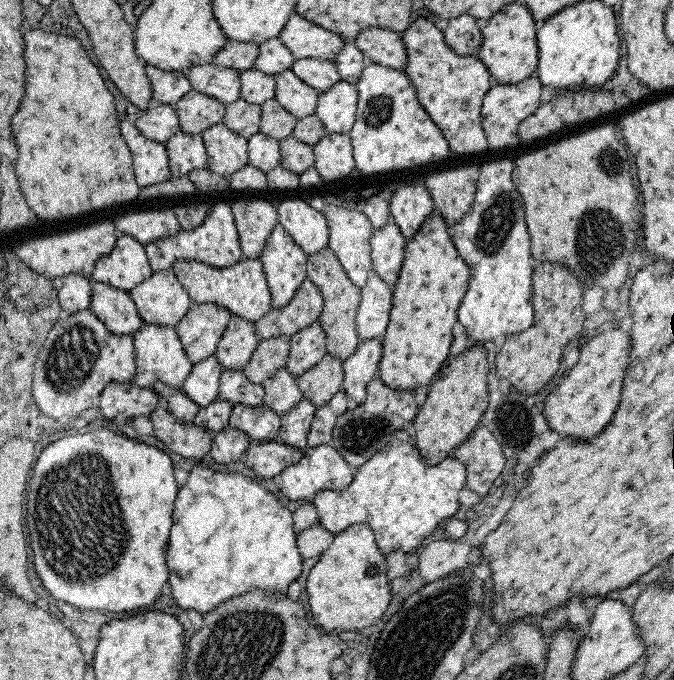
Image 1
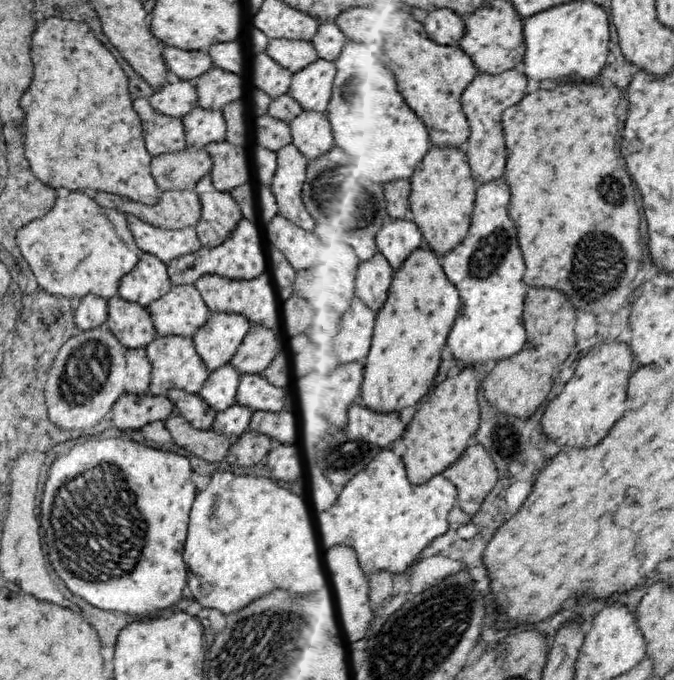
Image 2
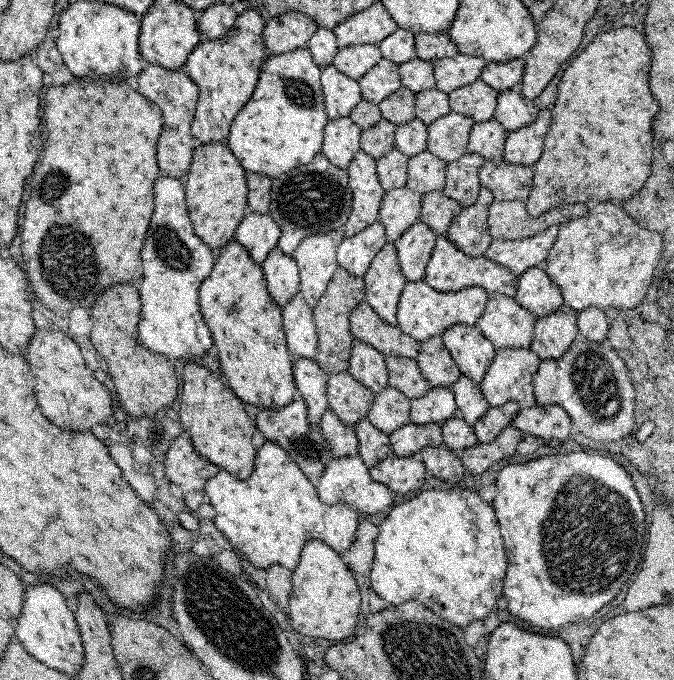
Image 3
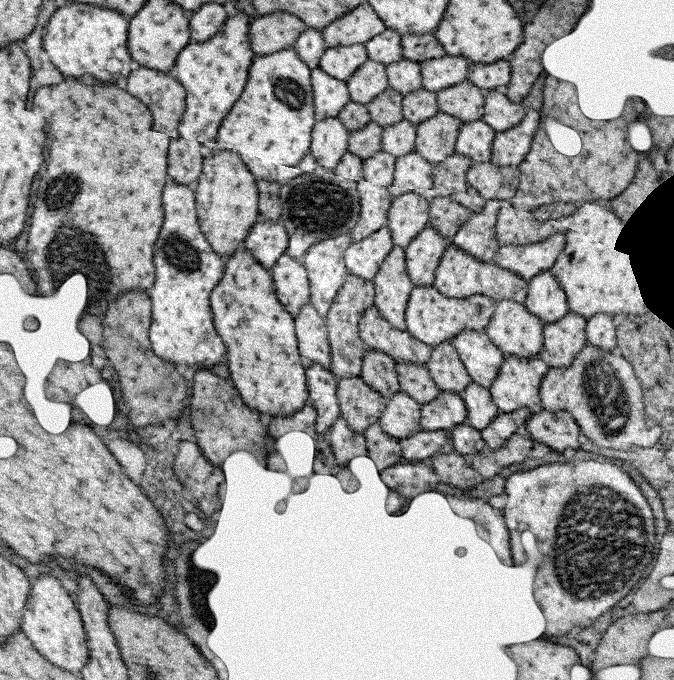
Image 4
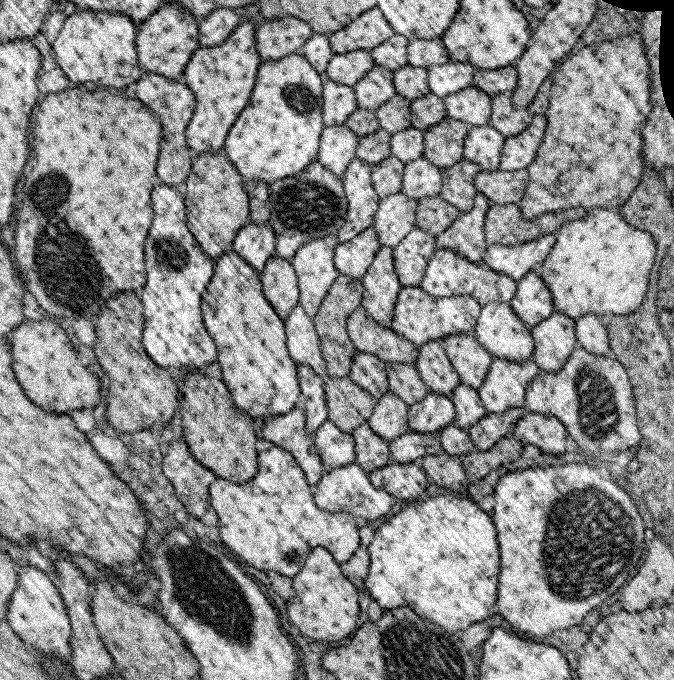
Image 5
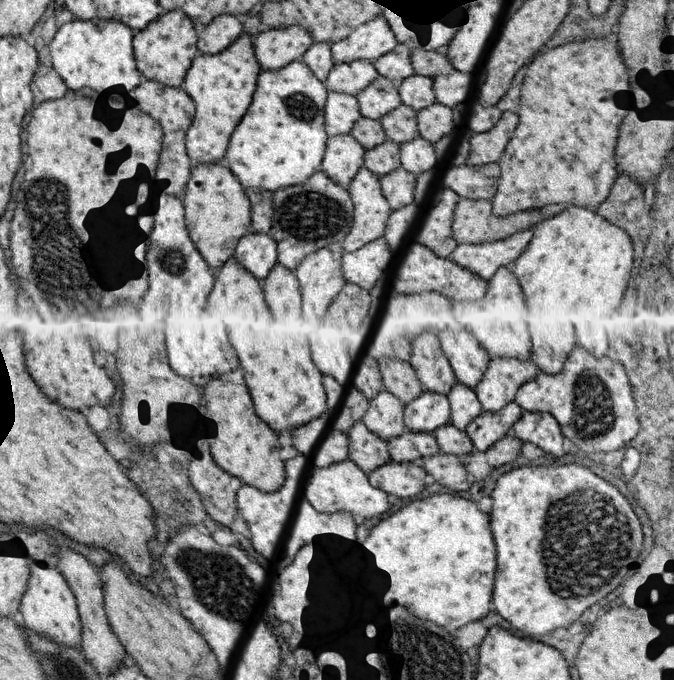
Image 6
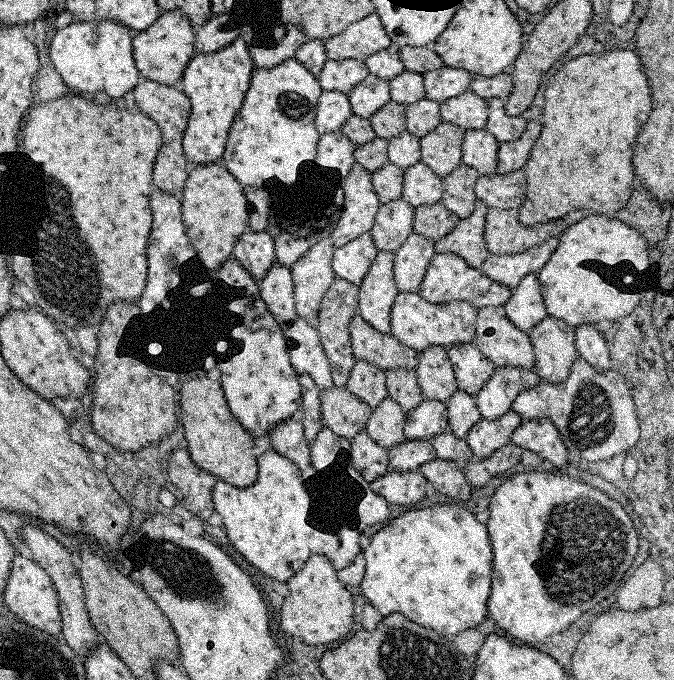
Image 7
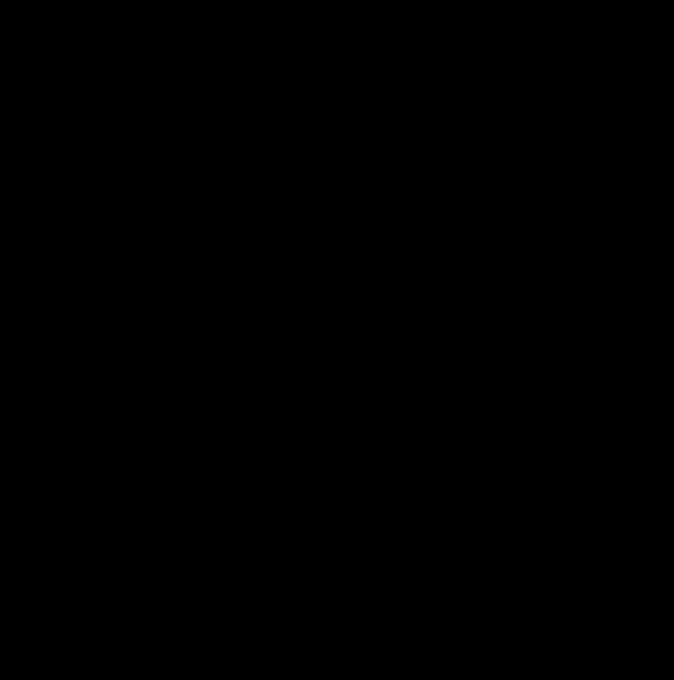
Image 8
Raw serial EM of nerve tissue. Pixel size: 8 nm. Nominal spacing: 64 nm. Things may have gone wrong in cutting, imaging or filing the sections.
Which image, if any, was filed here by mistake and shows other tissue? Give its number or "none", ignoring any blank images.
none

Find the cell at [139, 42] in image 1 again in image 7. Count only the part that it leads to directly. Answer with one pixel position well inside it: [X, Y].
[484, 37]

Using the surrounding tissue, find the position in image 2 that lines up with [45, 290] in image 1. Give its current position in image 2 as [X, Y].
[60, 307]

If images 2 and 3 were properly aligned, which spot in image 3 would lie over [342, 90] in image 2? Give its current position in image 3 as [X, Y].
[315, 93]

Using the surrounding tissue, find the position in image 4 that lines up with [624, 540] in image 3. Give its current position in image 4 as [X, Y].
[634, 542]

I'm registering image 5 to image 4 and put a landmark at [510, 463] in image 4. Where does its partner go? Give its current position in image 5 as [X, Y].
[500, 461]

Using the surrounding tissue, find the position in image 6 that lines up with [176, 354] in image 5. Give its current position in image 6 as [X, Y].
[197, 358]

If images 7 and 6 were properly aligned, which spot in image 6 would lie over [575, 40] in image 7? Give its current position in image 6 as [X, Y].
[550, 34]

